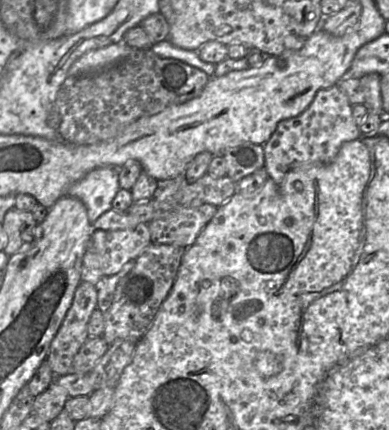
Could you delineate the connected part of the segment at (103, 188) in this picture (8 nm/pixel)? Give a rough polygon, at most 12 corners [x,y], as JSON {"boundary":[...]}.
{"boundary":[[118,168],[90,171],[67,190],[91,224],[112,208]]}

